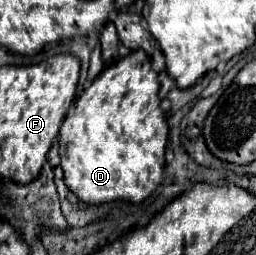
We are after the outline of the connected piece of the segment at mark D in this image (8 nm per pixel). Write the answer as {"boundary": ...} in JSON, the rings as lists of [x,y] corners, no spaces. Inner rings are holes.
{"boundary":[[[130,51],[118,63],[104,69],[84,91],[90,107],[68,111],[60,127],[60,159],[64,181],[82,201],[132,201],[140,203],[160,183],[164,169],[164,151],[168,141],[168,119],[160,107],[160,81],[152,69],[150,55]]]}

